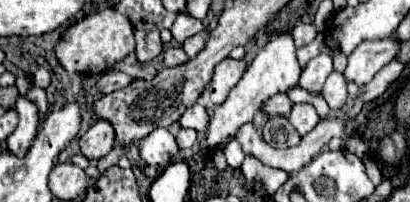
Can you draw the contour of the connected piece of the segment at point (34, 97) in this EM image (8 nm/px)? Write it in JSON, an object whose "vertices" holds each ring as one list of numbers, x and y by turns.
{"vertices":[[30,88,30,92,28,92,26,98,38,108,40,122,44,122,44,116,48,114,48,108,50,108,50,104,48,104,48,100,46,100,46,92,44,92,42,88]]}

